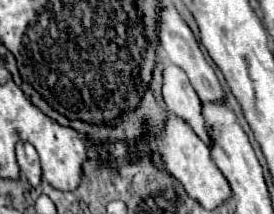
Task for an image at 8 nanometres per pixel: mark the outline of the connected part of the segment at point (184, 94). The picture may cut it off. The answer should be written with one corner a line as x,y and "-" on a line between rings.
167,65
163,69
163,99
167,103
167,109
189,123
205,145
213,145
203,117
203,103
191,87
187,75
177,65

